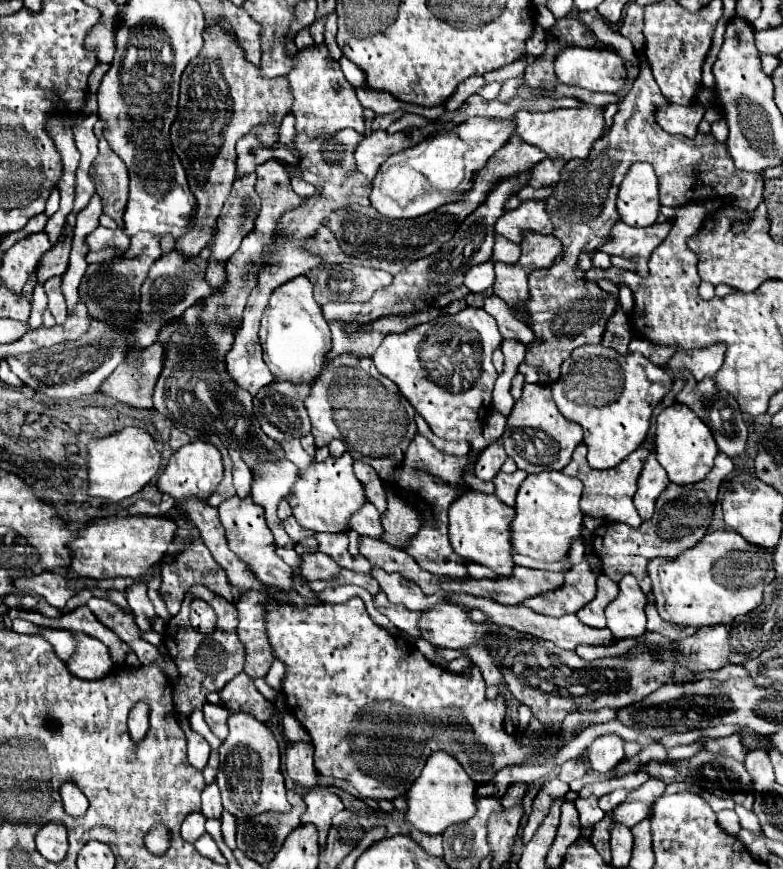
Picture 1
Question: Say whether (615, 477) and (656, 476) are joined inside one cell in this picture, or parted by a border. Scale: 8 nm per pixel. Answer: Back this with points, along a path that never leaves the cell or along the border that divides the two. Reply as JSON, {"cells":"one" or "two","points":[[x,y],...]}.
{"cells":"two","points":[[644,520],[638,514],[633,499],[638,491],[638,480],[644,469],[644,464],[651,456],[651,453],[654,452]]}

